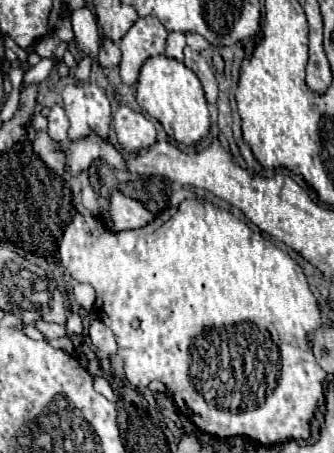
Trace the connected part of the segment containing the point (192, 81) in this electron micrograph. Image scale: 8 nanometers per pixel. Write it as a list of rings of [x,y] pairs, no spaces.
[[[163,54],[147,58],[141,66],[139,80],[135,84],[135,98],[137,104],[147,110],[149,116],[157,118],[163,124],[163,128],[173,130],[173,134],[169,134],[173,140],[185,146],[197,144],[209,132],[211,122],[201,82],[193,70],[189,70],[183,62],[175,58],[167,58]]]

